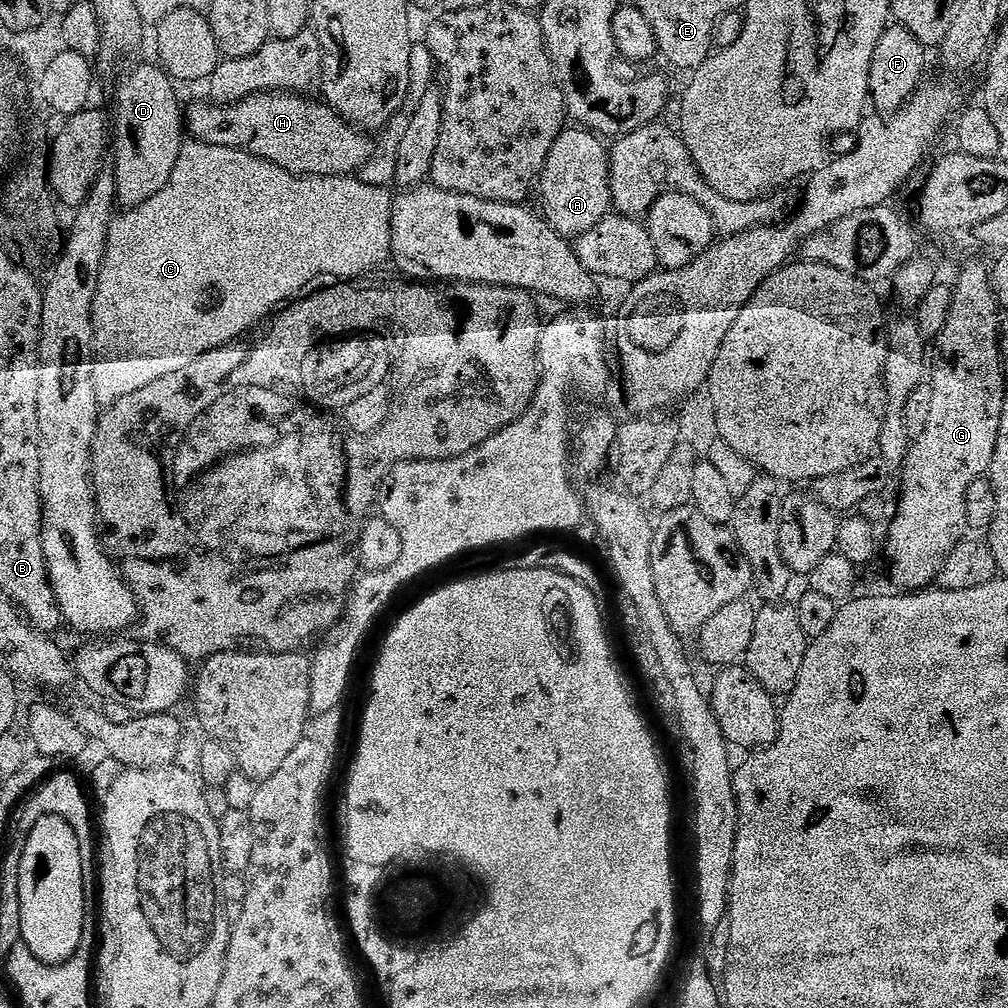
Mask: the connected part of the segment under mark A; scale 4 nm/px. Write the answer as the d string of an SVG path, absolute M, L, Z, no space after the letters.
M572 126L561 132L546 158L544 172L538 181L538 196L540 192L540 200L544 203L542 215L550 227L565 238L579 238L587 231L593 230L613 211L610 152L606 144L604 148L603 143L605 144L605 141L597 133L587 131L580 126Z

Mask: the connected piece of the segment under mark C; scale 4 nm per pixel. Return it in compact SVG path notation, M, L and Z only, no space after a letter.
M200 140L185 143L184 149L178 154L178 166L174 166L174 174L170 174L170 182L166 182L166 186L162 186L162 190L158 190L154 198L142 202L136 208L121 211L112 218L104 269L100 275L98 294L92 307L94 394L100 405L107 406L118 402L126 398L126 394L134 394L134 390L142 390L142 386L150 386L150 382L158 382L158 378L166 378L166 374L182 370L182 366L194 362L196 358L210 350L233 343L237 338L243 337L240 335L247 328L254 327L264 315L267 317L273 310L279 309L285 302L303 293L305 291L303 288L311 280L316 280L319 276L360 278L363 277L360 276L363 272L378 267L383 260L387 261L392 254L393 193L388 193L386 189L379 188L376 184L367 184L364 180L356 179L360 178L352 174L296 176L293 172L287 172L274 166L270 161L263 160L260 156L251 156L242 150L203 144Z

